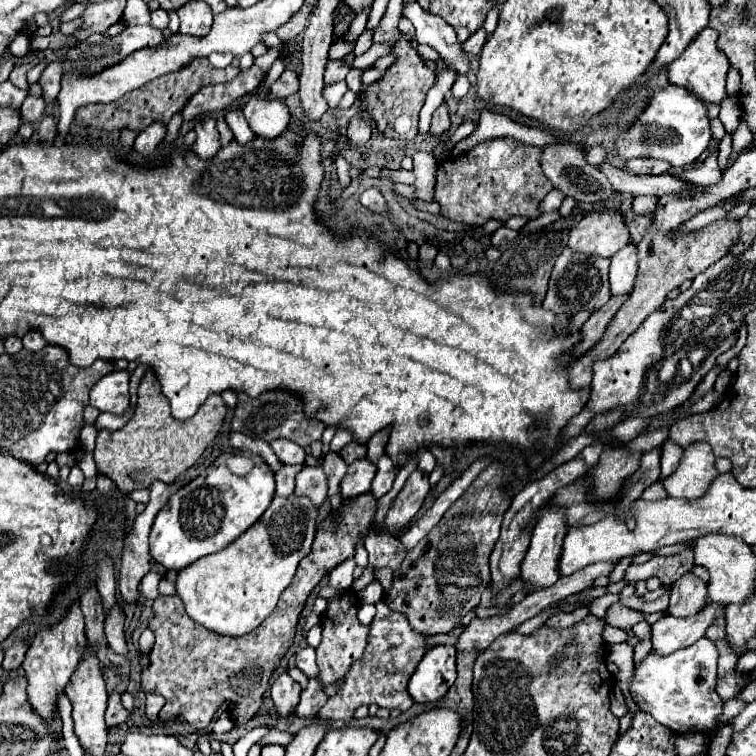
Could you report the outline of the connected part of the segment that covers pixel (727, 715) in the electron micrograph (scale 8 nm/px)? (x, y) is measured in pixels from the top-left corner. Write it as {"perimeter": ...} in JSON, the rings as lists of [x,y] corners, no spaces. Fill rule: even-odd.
{"perimeter":[[[736,698],[727,700],[723,704],[724,704],[723,713],[719,717],[717,725],[721,725],[726,721],[728,722],[735,715],[739,714],[747,705],[742,700]]]}

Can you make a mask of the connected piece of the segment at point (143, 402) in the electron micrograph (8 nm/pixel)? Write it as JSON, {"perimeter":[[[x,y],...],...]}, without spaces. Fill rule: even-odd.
{"perimeter":[[[151,369],[143,375],[137,395],[137,409],[127,421],[127,425],[119,431],[99,431],[97,445],[93,451],[97,471],[111,477],[123,493],[129,493],[133,489],[145,489],[155,479],[173,483],[185,469],[195,465],[205,447],[219,433],[227,413],[227,405],[223,403],[221,395],[215,393],[207,397],[207,401],[191,419],[177,421],[175,417],[171,417],[169,401],[163,397],[159,381]]]}

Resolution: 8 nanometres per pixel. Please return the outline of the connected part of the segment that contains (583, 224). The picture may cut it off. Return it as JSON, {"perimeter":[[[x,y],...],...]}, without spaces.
{"perimeter":[[[601,209],[587,213],[571,227],[567,247],[595,257],[613,257],[627,245],[627,227],[623,215],[617,211]]]}

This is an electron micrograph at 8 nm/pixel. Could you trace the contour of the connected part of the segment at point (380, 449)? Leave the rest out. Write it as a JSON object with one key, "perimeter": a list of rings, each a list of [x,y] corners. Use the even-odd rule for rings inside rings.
{"perimeter":[[[381,429],[381,431],[377,431],[369,441],[367,441],[367,457],[375,463],[377,459],[379,459],[379,455],[383,455],[385,453],[385,445],[387,445],[387,437],[389,435],[389,429]]]}

